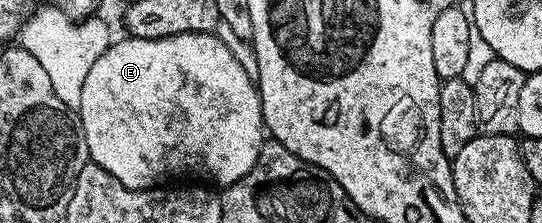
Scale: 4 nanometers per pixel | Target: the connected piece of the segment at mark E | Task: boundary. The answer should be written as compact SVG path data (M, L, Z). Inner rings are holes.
M195 32L194 34L167 36L157 40L123 39L117 39L110 45L102 54L102 58L98 58L98 62L94 62L94 66L90 66L90 74L86 74L86 82L82 82L82 102L78 115L91 163L102 166L102 170L106 170L106 174L114 174L114 178L118 178L118 182L122 182L122 186L134 190L159 188L169 182L179 181L176 180L179 176L201 176L204 182L227 186L238 182L246 174L250 174L250 170L261 163L260 151L266 139L266 129L260 105L260 89L255 79L250 74L246 74L246 70L242 70L238 58L234 58L234 54L230 54L230 50L220 41L219 36L211 32Z

